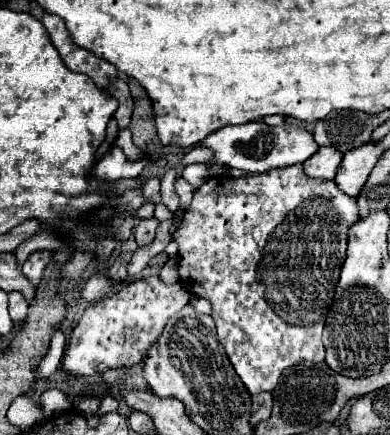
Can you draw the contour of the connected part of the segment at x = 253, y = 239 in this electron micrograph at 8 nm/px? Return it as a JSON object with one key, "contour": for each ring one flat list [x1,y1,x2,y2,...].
{"contour":[[301,164,243,178,211,176,195,190,181,224,173,232,173,240,179,244,181,284,211,302,217,338,251,394,271,392,283,370,303,360,325,360,321,332,347,254,347,234,357,220,355,198,343,194,335,182,307,178]]}

